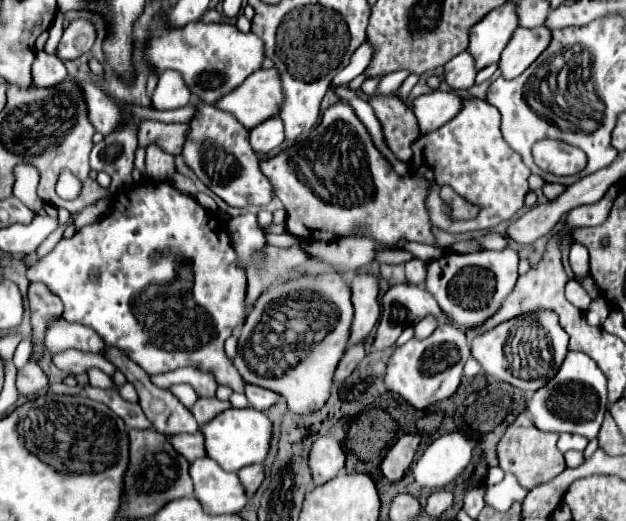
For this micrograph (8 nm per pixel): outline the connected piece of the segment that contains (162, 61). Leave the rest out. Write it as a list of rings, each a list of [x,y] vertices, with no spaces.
[[[159,19],[147,41],[145,57],[157,73],[163,73],[165,69],[179,71],[193,95],[197,95],[201,101],[217,103],[221,97],[237,89],[253,71],[261,69],[265,47],[255,33],[243,33],[233,23],[205,25],[197,21],[183,29],[169,29],[163,19]]]

